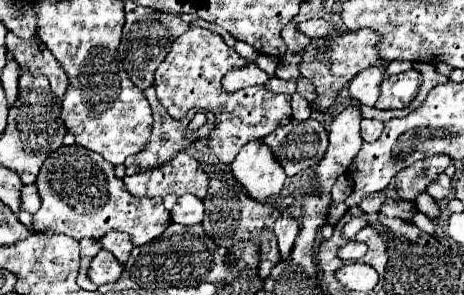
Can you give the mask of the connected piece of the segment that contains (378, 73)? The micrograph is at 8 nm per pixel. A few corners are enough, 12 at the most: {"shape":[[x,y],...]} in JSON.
{"shape":[[385,66],[367,68],[349,84],[349,96],[375,106]]}

